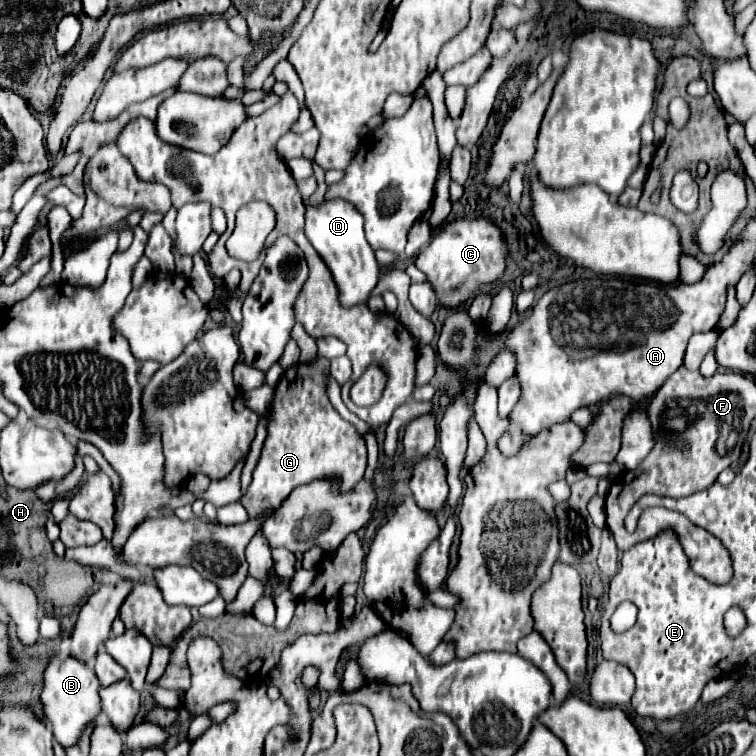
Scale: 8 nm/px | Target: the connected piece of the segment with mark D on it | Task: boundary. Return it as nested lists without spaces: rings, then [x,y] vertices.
[[[323,200],[321,206],[309,206],[307,204],[307,214],[305,214],[305,236],[307,240],[311,242],[311,246],[317,250],[317,254],[323,258],[323,262],[327,264],[335,284],[337,284],[337,290],[339,290],[339,302],[341,306],[359,306],[359,304],[365,304],[371,296],[371,292],[375,290],[377,282],[379,282],[379,276],[381,276],[381,268],[379,268],[379,262],[375,258],[375,252],[373,248],[369,246],[367,238],[365,238],[365,232],[363,232],[363,216],[355,210],[355,206],[351,206],[347,200]]]

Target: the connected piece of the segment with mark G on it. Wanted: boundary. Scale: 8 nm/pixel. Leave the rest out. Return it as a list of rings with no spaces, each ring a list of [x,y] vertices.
[[[317,356],[309,364],[293,364],[277,382],[271,408],[263,416],[267,420],[267,438],[261,458],[253,470],[253,480],[241,498],[249,518],[255,518],[269,506],[279,508],[291,490],[313,480],[339,478],[341,490],[351,490],[363,480],[367,468],[365,438],[331,406],[327,398],[327,376],[329,360]]]

